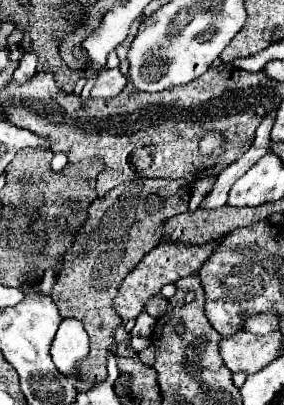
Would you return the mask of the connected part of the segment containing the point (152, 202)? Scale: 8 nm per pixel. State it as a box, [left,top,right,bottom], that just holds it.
[51,179,191,381]

